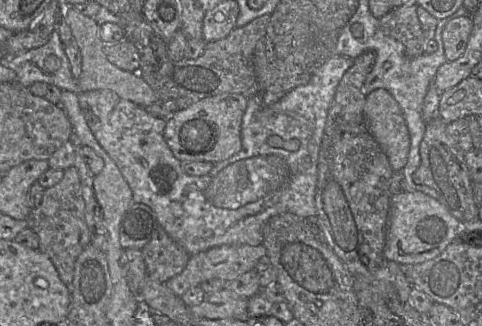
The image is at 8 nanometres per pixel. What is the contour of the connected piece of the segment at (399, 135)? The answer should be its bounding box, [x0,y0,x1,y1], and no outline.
[365,88,410,172]

